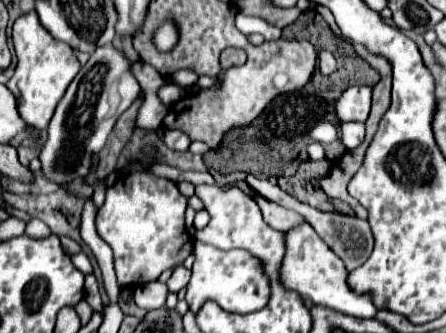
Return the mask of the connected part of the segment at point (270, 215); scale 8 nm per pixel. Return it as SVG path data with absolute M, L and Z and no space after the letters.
M253 197L257 201L257 205L261 207L261 213L263 213L263 219L269 227L273 229L279 229L279 231L291 231L293 227L299 227L301 223L305 223L305 219L295 213L295 211L289 211L285 207L279 207L277 203L271 203L267 201L265 197Z

